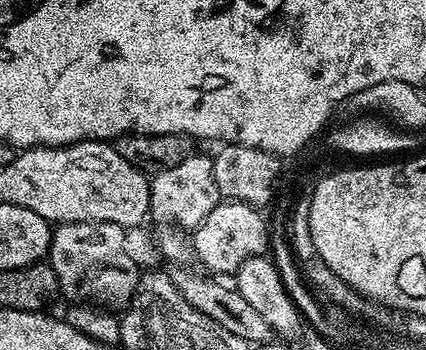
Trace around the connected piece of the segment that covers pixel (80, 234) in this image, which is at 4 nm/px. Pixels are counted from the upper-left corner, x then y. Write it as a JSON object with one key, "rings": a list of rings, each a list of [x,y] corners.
{"rings":[[[65,223],[57,225],[52,232],[48,263],[59,280],[61,295],[74,302],[95,302],[104,306],[125,305],[132,299],[137,288],[140,269],[126,244],[127,231],[116,223]]]}

